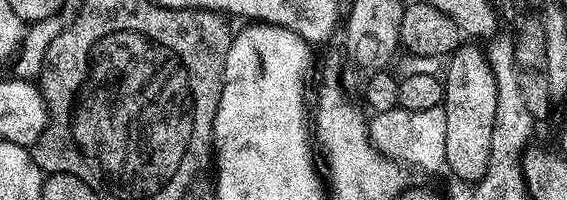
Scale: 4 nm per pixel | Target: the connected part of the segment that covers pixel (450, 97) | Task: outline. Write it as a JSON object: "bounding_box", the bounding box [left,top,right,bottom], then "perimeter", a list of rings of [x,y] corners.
{"bounding_box":[443,43,497,183],"perimeter":[[[463,43],[460,44],[459,48],[454,53],[450,54],[449,64],[446,66],[445,84],[443,86],[443,110],[445,111],[445,159],[447,160],[447,169],[449,173],[452,173],[459,181],[471,181],[470,183],[478,183],[481,178],[485,175],[485,171],[489,167],[489,151],[491,150],[491,144],[493,143],[493,123],[495,122],[495,111],[497,109],[497,91],[496,83],[493,79],[493,73],[487,63],[487,56],[482,48],[478,49],[478,44],[475,43]]]}

